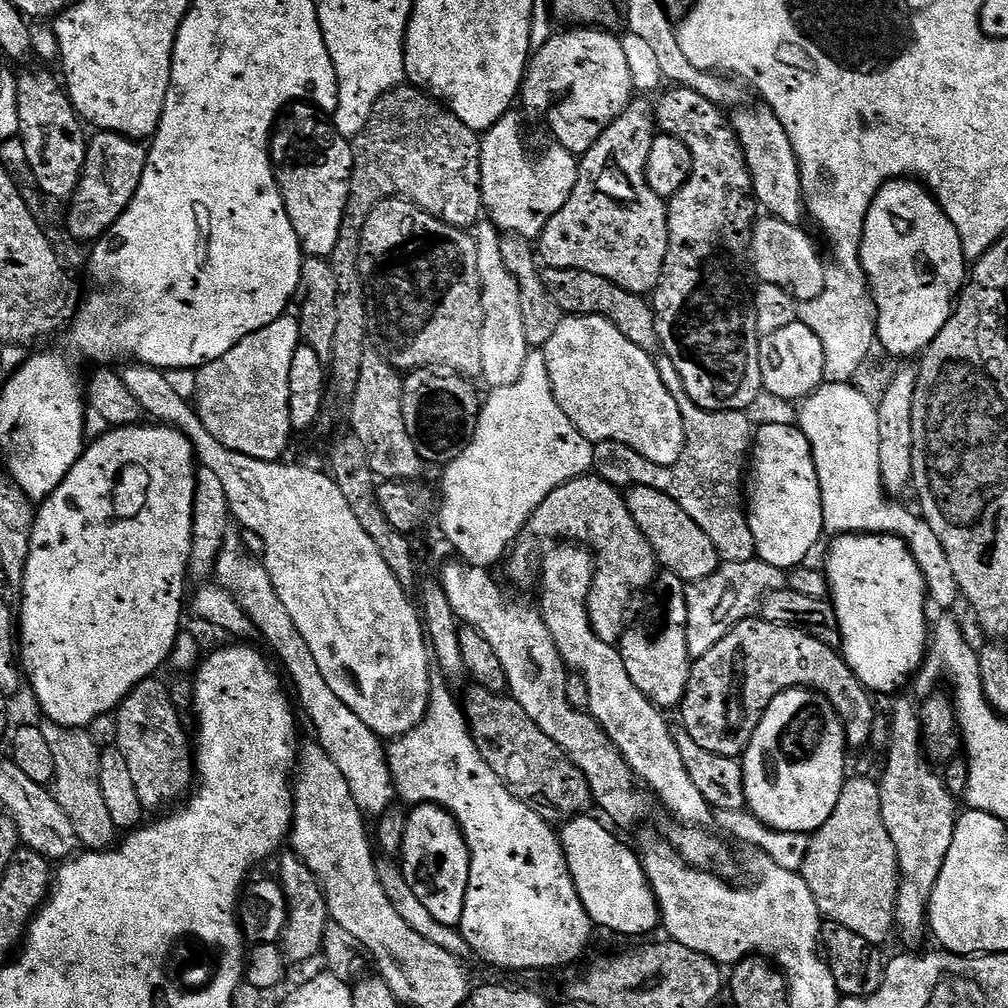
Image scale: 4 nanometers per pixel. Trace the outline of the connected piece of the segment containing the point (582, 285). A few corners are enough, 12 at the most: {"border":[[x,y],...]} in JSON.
{"border":[[545,267],[570,316],[601,316],[634,346],[661,351],[651,303],[586,270]]}

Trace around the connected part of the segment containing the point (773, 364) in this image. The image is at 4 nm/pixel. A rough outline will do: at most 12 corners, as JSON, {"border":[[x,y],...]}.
{"border":[[799,322],[761,339],[764,392],[803,401],[825,383],[818,334]]}

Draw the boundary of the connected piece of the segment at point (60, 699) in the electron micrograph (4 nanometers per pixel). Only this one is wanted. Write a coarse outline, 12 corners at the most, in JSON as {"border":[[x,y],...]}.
{"border":[[159,422],[36,508],[18,660],[87,729],[169,663],[198,461]]}

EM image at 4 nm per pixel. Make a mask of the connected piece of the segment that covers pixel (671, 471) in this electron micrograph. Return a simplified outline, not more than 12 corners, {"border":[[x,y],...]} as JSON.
{"border":[[658,378],[684,414],[684,449],[658,466],[597,440],[592,472],[621,490],[670,494],[721,561],[756,556],[742,481],[754,424]]}

